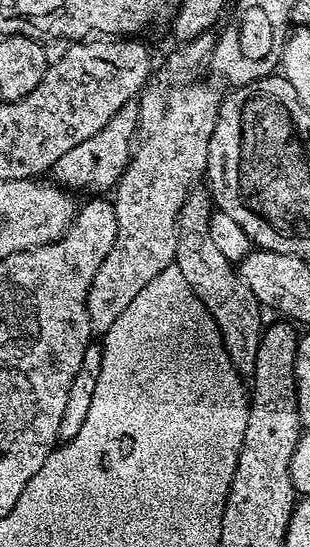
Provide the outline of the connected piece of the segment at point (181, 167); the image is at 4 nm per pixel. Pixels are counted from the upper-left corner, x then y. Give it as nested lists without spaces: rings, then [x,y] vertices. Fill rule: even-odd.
[[[207,34],[190,41],[179,61],[168,62],[171,73],[156,75],[137,97],[139,126],[135,130],[131,161],[113,189],[117,238],[113,250],[105,254],[101,270],[93,274],[93,282],[87,291],[92,333],[107,332],[109,326],[121,318],[129,302],[133,302],[133,298],[137,298],[161,270],[174,265],[177,214],[198,181],[195,179],[206,173],[209,142],[213,138],[213,126],[217,126],[221,92],[214,88],[214,83],[191,80],[190,72],[194,64],[208,59],[212,43],[212,37]]]

